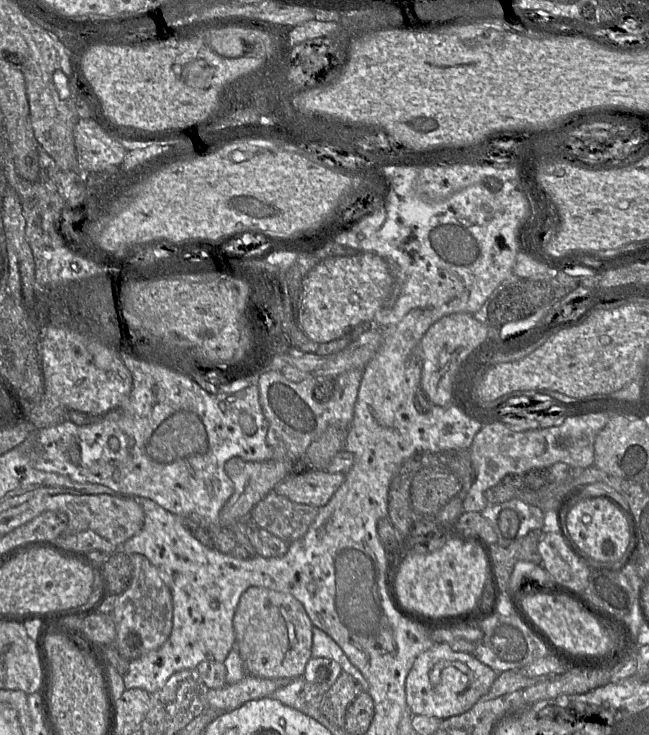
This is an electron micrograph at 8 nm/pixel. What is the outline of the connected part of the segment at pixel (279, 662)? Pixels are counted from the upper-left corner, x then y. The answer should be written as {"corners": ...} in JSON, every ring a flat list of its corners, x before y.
{"corners":[[252,586,240,597,234,619,236,649,248,675,294,680,303,678,312,657,313,623,303,605,291,594]]}

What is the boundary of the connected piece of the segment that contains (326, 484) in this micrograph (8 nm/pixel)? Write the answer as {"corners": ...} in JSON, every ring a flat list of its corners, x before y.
{"corners":[[304,470,292,473,281,480,274,488,275,492,290,500,316,508,326,505,345,479,345,474,328,470]]}

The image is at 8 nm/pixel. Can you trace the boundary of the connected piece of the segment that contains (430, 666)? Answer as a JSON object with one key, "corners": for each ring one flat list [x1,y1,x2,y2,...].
{"corners":[[435,643,415,660,406,678,406,701,415,714,446,719,468,711,485,695,498,673,474,655,455,651,443,643]]}

